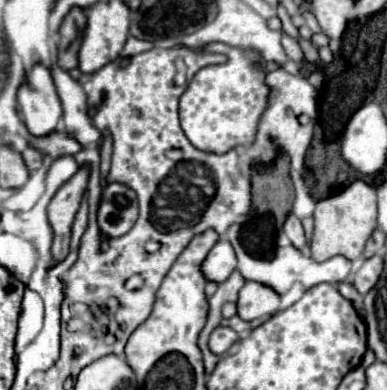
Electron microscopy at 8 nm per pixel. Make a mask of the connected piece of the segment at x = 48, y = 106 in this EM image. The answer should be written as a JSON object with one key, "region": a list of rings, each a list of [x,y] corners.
{"region":[[[35,65],[27,81],[19,89],[19,109],[23,123],[35,137],[51,135],[63,115],[51,73],[43,65]]]}

